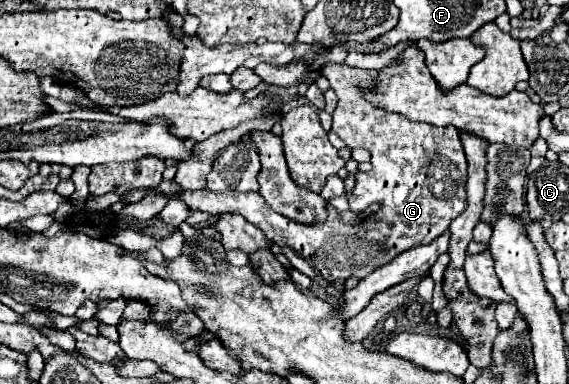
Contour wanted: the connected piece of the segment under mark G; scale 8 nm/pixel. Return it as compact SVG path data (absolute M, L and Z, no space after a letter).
M342 62L322 66L322 74L330 80L330 86L338 96L332 128L346 146L362 146L372 154L372 170L356 176L356 186L346 194L346 200L350 208L380 204L382 210L378 208L378 212L364 218L360 224L350 226L342 224L338 212L328 204L328 218L322 224L300 224L274 212L258 192L214 194L210 190L196 190L184 192L178 198L182 198L192 210L244 216L278 246L290 246L304 260L312 262L328 282L350 276L364 278L400 252L418 244L430 244L436 236L448 230L450 222L462 214L462 210L466 210L466 158L454 126L412 122L402 114L372 106L366 92L378 80L376 70L362 70Z

